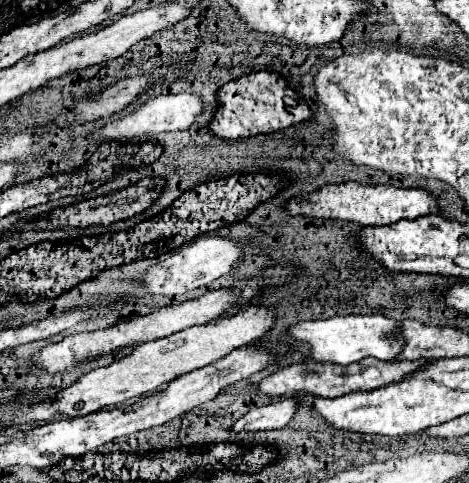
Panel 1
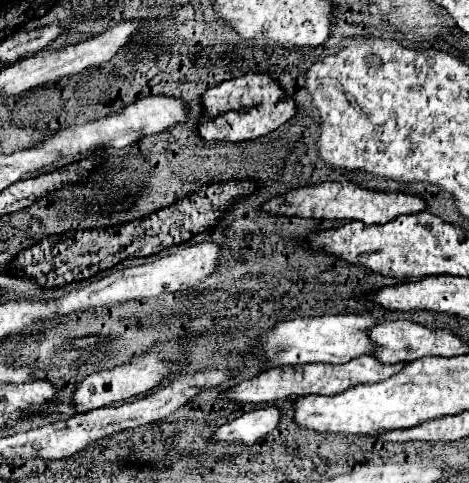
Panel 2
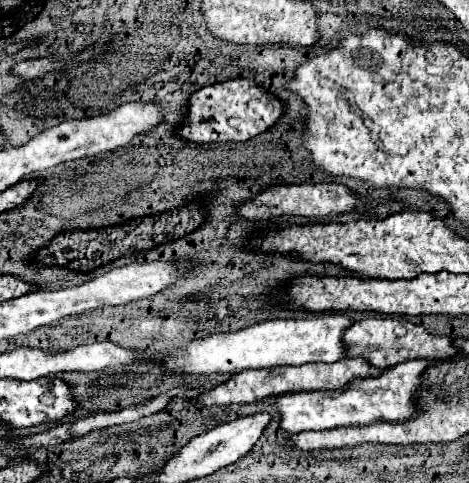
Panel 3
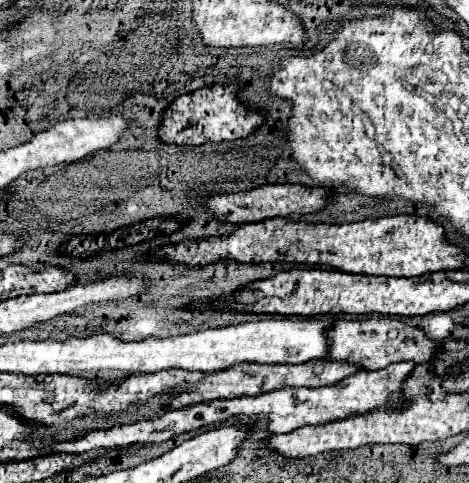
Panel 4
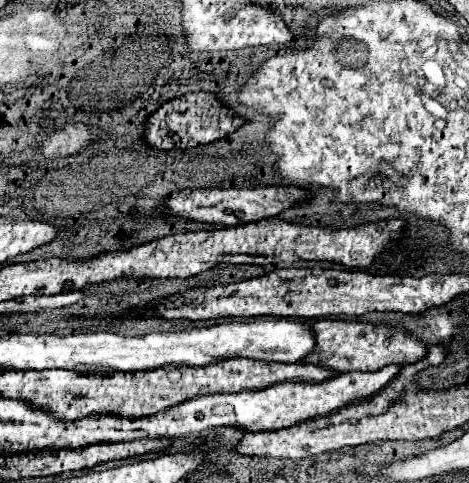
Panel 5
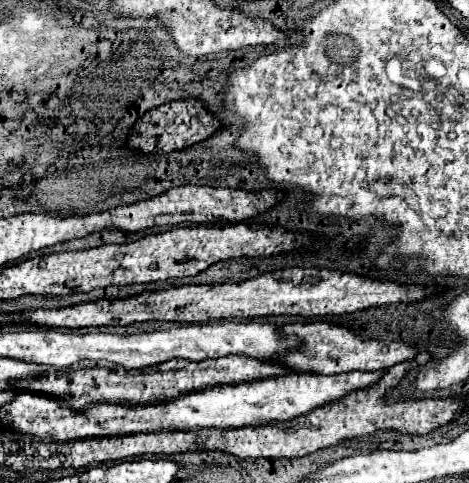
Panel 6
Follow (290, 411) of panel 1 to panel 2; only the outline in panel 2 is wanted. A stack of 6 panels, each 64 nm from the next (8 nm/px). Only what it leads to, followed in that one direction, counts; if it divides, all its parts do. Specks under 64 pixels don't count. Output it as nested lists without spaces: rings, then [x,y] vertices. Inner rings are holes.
[[[266,406],[266,408],[244,412],[234,422],[220,426],[214,434],[214,440],[226,440],[234,444],[252,446],[258,438],[262,438],[264,434],[270,434],[280,424],[282,416],[284,412],[278,406]]]

